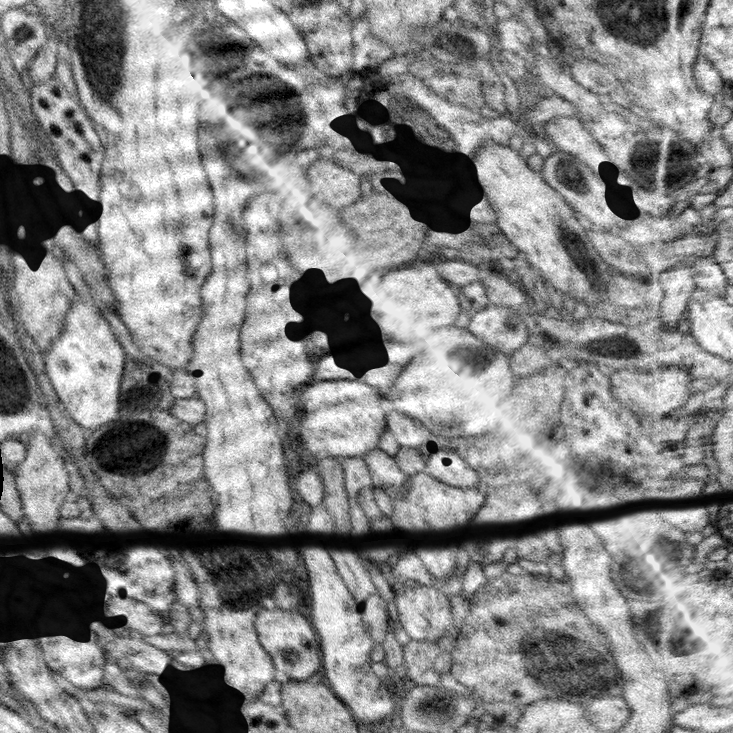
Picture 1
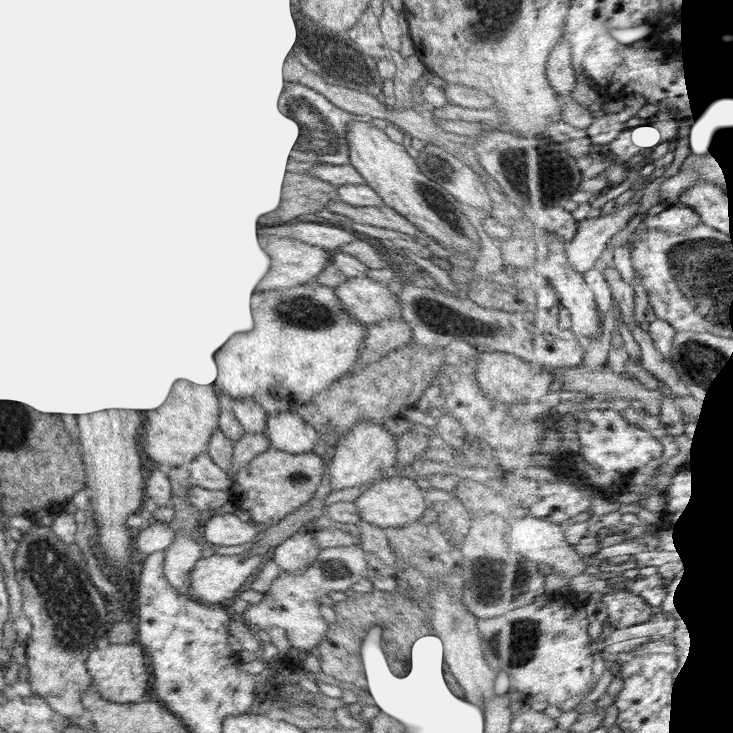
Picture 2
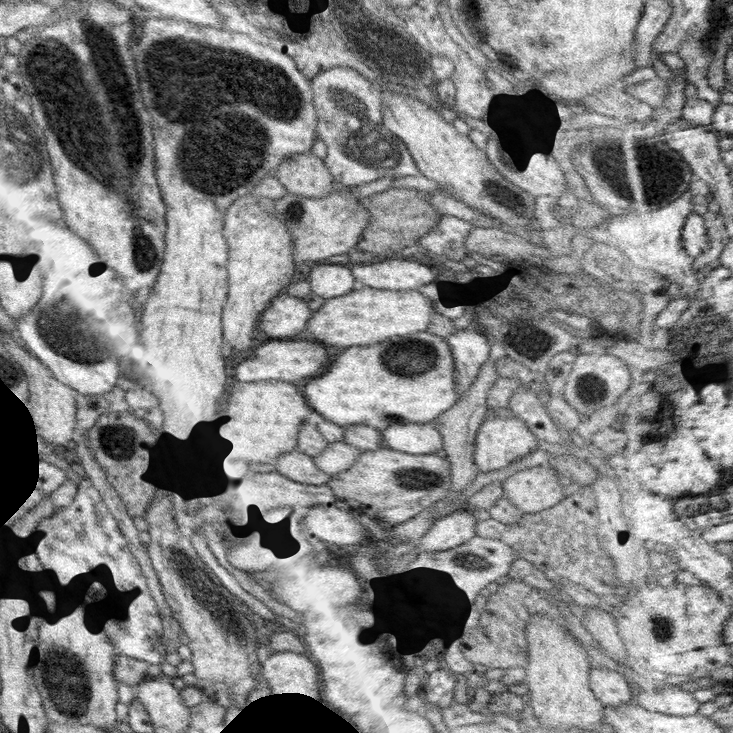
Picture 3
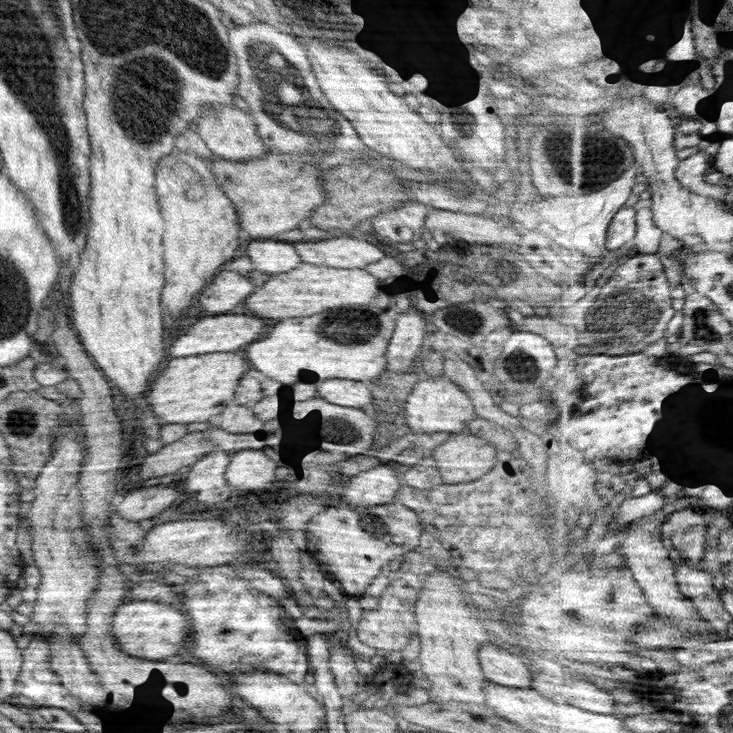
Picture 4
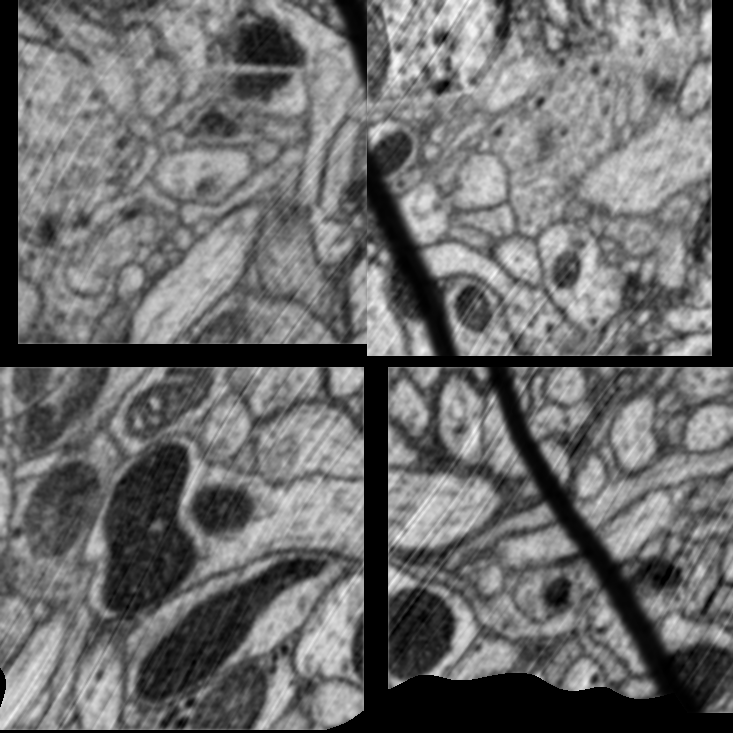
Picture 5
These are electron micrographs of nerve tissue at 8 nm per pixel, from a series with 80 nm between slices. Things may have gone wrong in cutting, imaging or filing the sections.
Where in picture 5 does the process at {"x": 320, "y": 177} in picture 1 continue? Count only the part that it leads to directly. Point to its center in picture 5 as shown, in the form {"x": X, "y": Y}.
{"x": 228, "y": 428}

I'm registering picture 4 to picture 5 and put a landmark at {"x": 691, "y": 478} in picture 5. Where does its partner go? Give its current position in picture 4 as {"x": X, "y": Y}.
{"x": 83, "y": 610}

